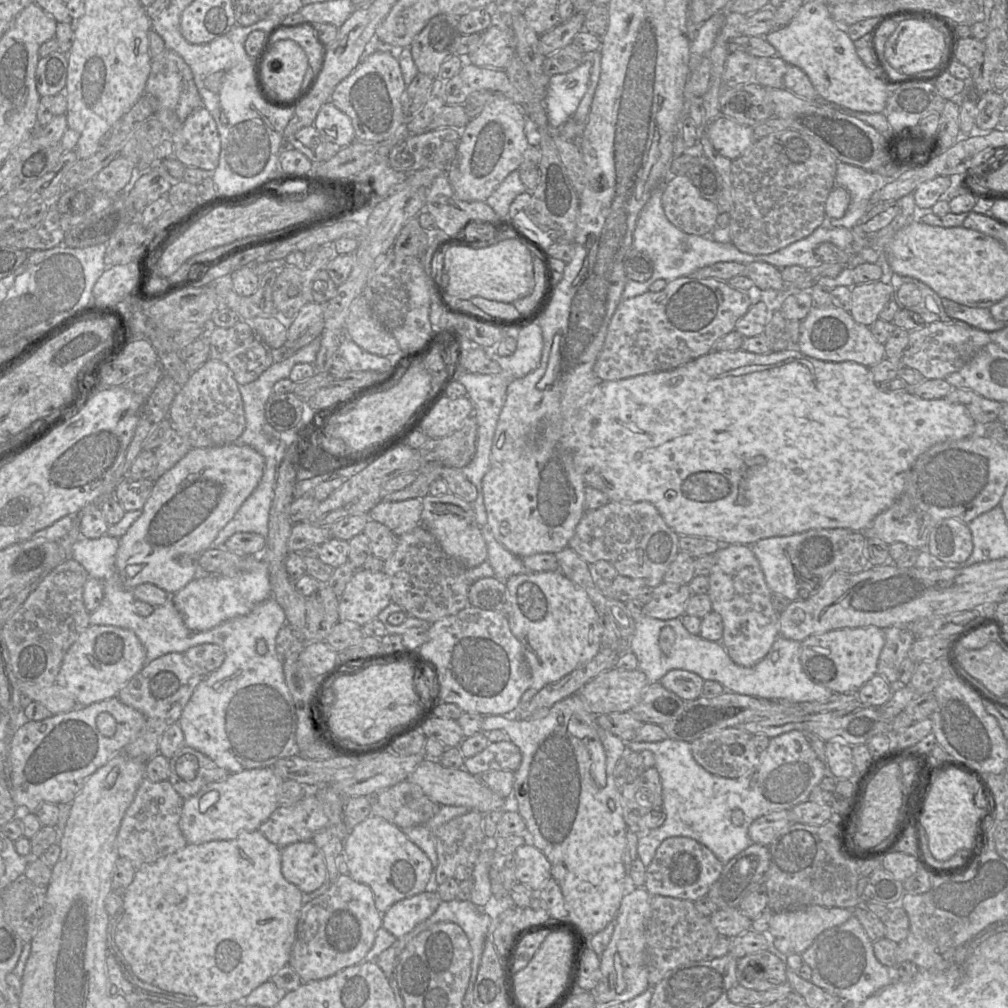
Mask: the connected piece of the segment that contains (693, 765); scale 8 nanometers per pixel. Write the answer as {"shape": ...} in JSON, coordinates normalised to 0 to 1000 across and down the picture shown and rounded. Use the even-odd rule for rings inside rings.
{"shape":[[[786,724],[764,732],[759,745],[752,748],[750,758],[732,772],[720,772],[706,768],[688,753],[685,737],[662,732],[653,736],[622,737],[622,744],[636,746],[644,744],[650,752],[650,762],[657,778],[659,816],[645,824],[632,826],[633,851],[642,860],[648,853],[652,841],[662,831],[679,829],[687,831],[703,841],[720,857],[747,837],[742,828],[745,816],[754,810],[785,804],[791,798],[803,794],[807,782],[820,769],[820,760],[806,743],[800,729]],[[733,803],[738,808],[736,818],[726,816],[726,806]]]}

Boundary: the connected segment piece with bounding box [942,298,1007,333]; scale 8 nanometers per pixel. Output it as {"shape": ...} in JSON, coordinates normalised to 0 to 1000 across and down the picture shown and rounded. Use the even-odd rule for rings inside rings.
{"shape":[[[935,296],[938,310],[945,316],[955,318],[968,326],[983,330],[993,327],[999,320],[988,318],[979,306],[967,306],[953,303],[944,298]]]}

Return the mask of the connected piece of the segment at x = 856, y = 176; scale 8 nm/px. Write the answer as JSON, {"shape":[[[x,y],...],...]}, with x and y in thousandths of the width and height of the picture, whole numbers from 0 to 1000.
{"shape":[[[831,161],[828,183],[829,185],[838,187],[842,190],[844,200],[835,216],[821,217],[822,223],[844,227],[849,243],[864,245],[864,238],[854,236],[866,235],[868,231],[857,230],[850,221],[862,209],[865,192],[878,180],[886,179],[877,179],[872,174],[855,167]]]}

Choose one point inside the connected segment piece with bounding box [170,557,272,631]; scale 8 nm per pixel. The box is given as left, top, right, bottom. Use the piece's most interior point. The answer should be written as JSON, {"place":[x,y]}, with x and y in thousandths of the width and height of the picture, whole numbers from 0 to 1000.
{"place":[206,595]}

